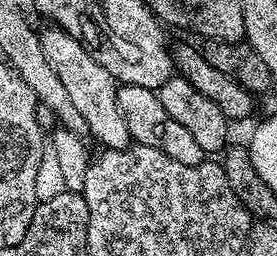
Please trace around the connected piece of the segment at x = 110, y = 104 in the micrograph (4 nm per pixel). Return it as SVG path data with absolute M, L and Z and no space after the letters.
M47 27L39 33L41 51L45 51L45 59L49 59L49 65L53 71L57 71L57 79L69 94L73 107L81 111L81 119L85 119L90 136L95 136L100 141L103 149L126 149L132 144L129 135L129 127L119 110L119 100L115 94L117 82L114 77L93 59L93 55L87 53L87 48L73 35L69 35L64 29Z

